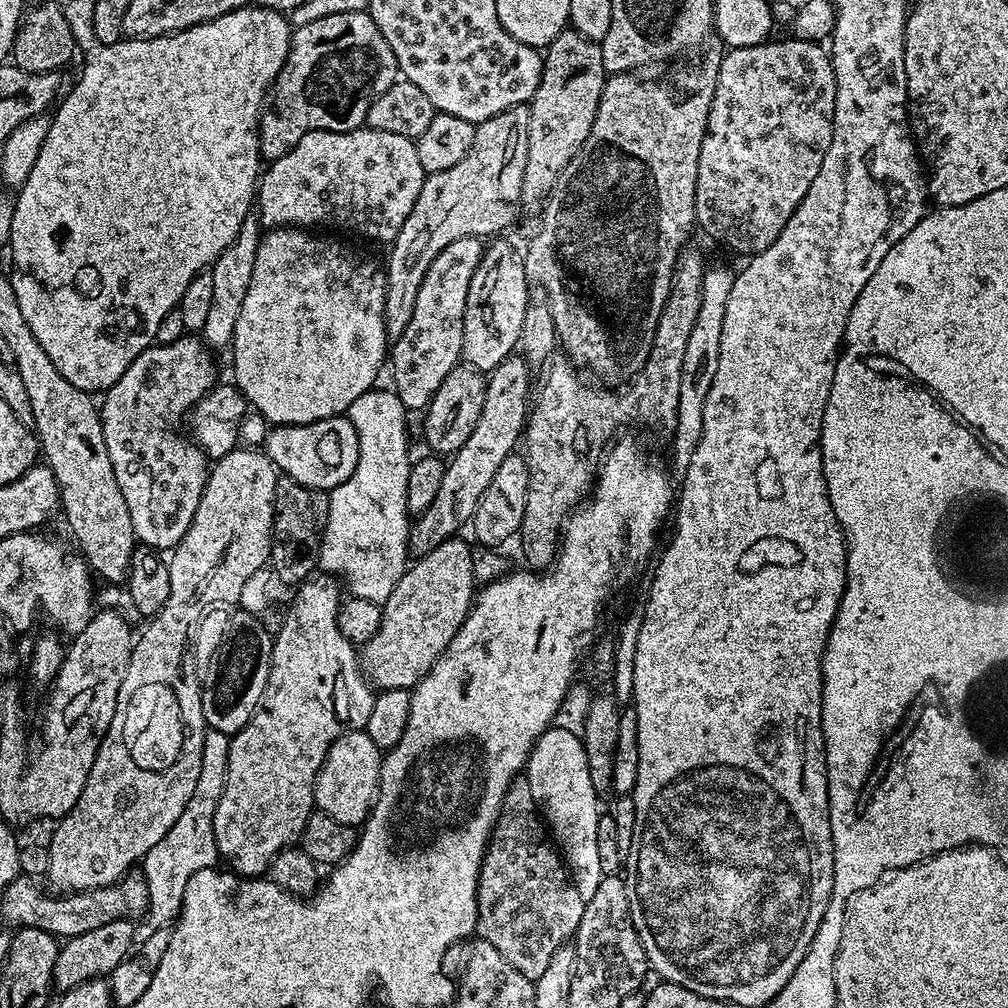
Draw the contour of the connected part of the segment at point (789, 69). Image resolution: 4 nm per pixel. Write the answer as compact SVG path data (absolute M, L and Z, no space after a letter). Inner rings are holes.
M787 39L725 51L718 70L708 133L698 154L696 224L736 252L755 254L770 247L806 198L806 190L818 175L826 150L830 150L836 79L829 49L815 40Z

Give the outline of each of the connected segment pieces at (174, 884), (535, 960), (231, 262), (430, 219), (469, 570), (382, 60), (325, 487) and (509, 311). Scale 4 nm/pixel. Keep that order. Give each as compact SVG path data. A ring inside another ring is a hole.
M209 729L203 738L201 769L197 785L186 802L178 821L167 831L165 838L152 846L142 861L142 875L148 888L149 906L142 922L133 925L133 945L146 942L155 931L173 925L179 919L186 884L198 870L215 867L219 859L217 840L214 838L214 811L225 788L228 776L229 742L231 737L222 731Z
M513 779L504 795L504 804L501 805L496 824L492 827L492 835L488 837L488 849L484 851L484 861L478 874L476 901L478 914L475 935L490 942L490 946L494 946L494 950L498 950L498 954L502 954L502 958L506 958L506 962L510 962L510 966L518 970L518 974L526 974L526 978L534 982L542 978L550 958L554 958L554 950L569 943L582 922L585 901L572 885L568 869L546 831L536 803L532 801L527 779Z
M257 219L245 220L243 226L239 228L234 242L212 264L210 271L213 279L213 297L211 298L209 317L206 318L206 326L200 333L205 345L211 349L227 349L231 345L242 301L246 298L246 292L249 290L261 235L262 229Z
M523 104L514 106L510 110L506 110L502 114L498 114L494 118L490 118L486 122L476 125L476 133L474 134L474 143L470 145L470 150L466 150L466 158L462 158L462 162L454 162L454 166L450 166L450 170L442 170L441 172L427 173L425 180L422 182L422 190L419 191L418 198L415 199L414 206L411 207L410 214L406 217L406 222L402 228L398 230L397 236L390 243L388 252L388 268L384 272L386 278L386 306L384 307L384 321L386 322L386 334L389 341L394 342L402 334L402 330L406 330L406 326L410 324L410 318L414 314L414 306L418 298L418 290L422 286L424 276L430 270L430 266L434 262L434 258L438 258L438 254L442 254L442 250L446 250L446 246L450 246L450 242L454 242L458 238L466 238L467 236L475 236L477 238L495 237L503 228L508 228L516 220L516 215L521 215L522 209L520 199L522 198L522 182L526 174L526 150L528 149L528 127L530 126L530 114L527 107Z
M460 539L442 542L442 546L434 546L434 550L430 550L425 556L413 559L404 569L402 578L398 578L398 586L394 586L390 598L386 598L382 605L378 630L369 640L363 641L362 651L359 653L361 669L377 689L415 688L432 669L434 662L438 662L440 655L448 649L454 634L458 634L472 611L474 597L478 592L474 548L471 543L468 545Z
M367 11L329 14L324 18L317 18L314 22L309 22L306 25L297 27L292 34L292 41L286 54L286 62L282 66L282 70L279 74L276 75L276 81L272 84L264 107L260 109L261 157L268 162L282 158L282 154L289 152L308 131L346 132L365 127L368 111L374 102L374 98L378 98L378 94L386 94L386 90L390 90L390 86L395 84L397 79L398 69L396 67L396 59L394 58L394 50L390 50L390 42L386 42L386 38L382 38L382 30L378 30L378 26L373 22Z
M347 415L331 416L314 423L273 425L268 431L270 432L266 436L266 442L262 445L265 455L271 458L273 464L283 475L294 478L300 485L310 486L311 489L320 491L329 491L337 488L342 482L346 482L358 466L360 457L358 434Z
M504 238L493 239L485 247L478 270L474 270L474 278L470 278L464 311L462 360L485 374L491 374L507 356L517 351L530 291L523 255L516 253L510 241L500 239Z

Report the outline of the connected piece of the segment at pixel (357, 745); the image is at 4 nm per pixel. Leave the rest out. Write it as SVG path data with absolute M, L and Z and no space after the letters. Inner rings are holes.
M367 731L346 732L333 740L316 775L315 807L342 824L363 825L380 789L381 759L382 749L374 746Z

